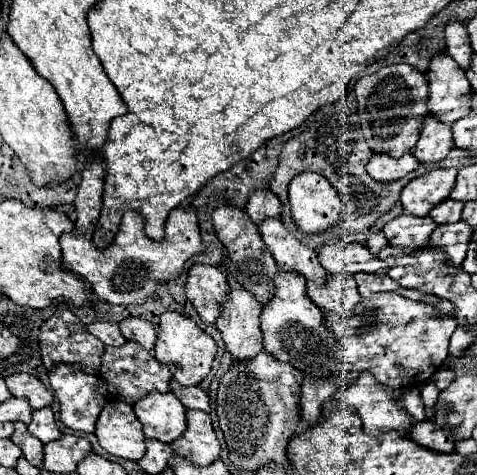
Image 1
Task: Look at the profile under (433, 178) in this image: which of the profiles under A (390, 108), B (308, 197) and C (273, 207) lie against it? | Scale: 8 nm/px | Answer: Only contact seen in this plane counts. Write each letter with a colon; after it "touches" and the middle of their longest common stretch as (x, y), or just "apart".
A: apart
B: apart
C: apart

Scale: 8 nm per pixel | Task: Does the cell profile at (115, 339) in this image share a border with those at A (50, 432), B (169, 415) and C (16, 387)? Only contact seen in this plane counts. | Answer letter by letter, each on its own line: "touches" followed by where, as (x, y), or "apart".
A: apart
B: apart
C: apart

